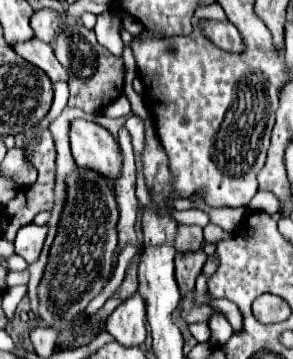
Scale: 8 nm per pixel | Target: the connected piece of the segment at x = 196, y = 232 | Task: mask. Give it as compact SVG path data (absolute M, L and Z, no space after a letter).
M180 225L176 235L176 251L196 251L202 245L202 227Z

